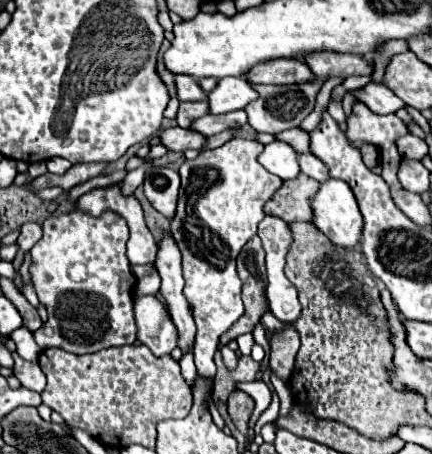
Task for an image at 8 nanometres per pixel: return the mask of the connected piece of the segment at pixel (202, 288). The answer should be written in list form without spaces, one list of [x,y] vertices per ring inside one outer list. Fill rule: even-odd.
[[[233,137],[217,149],[205,149],[195,159],[183,161],[179,169],[181,195],[177,215],[171,221],[171,233],[183,255],[183,293],[193,305],[197,323],[193,343],[195,365],[197,373],[205,377],[215,375],[213,355],[219,349],[221,335],[245,313],[235,259],[241,247],[257,233],[257,223],[265,217],[265,203],[283,183],[257,161],[261,153],[263,145],[259,141]]]

